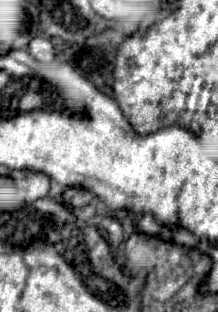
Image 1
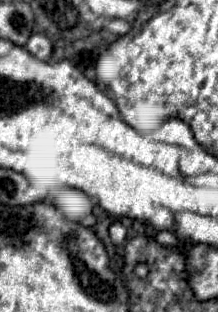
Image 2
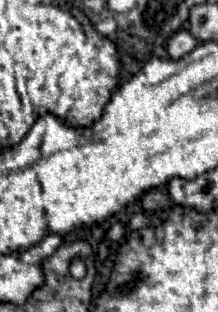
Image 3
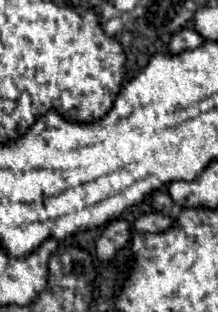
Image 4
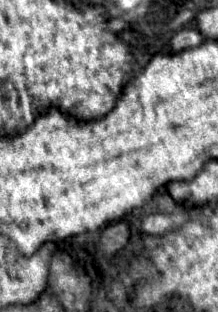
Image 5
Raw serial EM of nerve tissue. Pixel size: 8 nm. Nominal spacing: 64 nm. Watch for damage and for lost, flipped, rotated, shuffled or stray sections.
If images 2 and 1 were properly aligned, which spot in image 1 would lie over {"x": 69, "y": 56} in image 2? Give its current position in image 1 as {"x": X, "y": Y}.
{"x": 69, "y": 56}

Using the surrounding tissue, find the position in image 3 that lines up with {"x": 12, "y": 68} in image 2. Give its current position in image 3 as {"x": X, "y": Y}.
{"x": 205, "y": 68}

